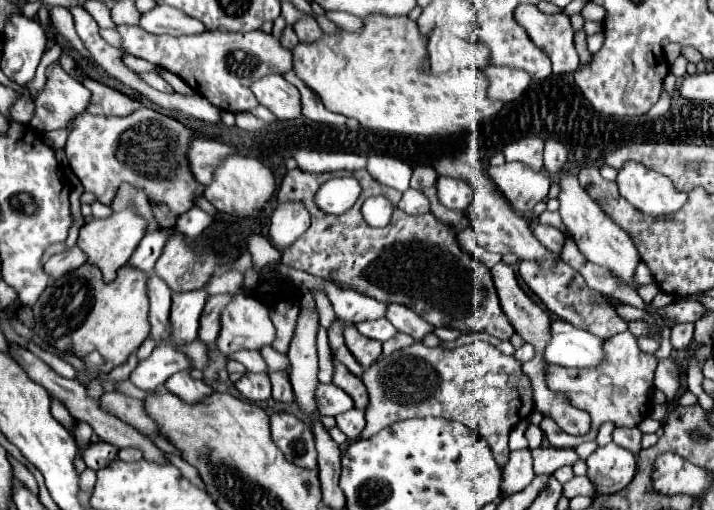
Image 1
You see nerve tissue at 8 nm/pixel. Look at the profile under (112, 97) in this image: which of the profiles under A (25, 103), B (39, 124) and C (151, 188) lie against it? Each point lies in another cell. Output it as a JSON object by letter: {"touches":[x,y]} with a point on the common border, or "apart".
{"A":"apart","B":{"touches":[89,93]},"C":{"touches":[112,115]}}

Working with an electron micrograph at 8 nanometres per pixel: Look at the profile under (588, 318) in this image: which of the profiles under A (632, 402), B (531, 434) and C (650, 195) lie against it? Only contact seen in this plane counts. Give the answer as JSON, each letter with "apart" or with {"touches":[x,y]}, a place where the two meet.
{"A":{"touches":[616,334]},"B":"apart","C":"apart"}

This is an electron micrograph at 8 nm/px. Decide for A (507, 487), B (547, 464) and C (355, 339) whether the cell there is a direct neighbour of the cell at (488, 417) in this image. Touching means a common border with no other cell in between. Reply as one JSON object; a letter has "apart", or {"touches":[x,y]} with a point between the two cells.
{"A":{"touches":[508,460]},"B":"apart","C":{"touches":[374,361]}}

